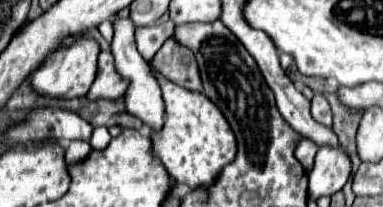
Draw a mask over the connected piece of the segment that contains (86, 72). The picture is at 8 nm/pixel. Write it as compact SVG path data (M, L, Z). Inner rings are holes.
M77 39L73 45L69 47L61 47L57 49L49 61L43 63L43 67L39 67L33 77L31 77L31 89L45 99L77 99L77 97L85 97L93 79L95 79L95 71L97 71L97 55L99 55L99 45L93 39Z

